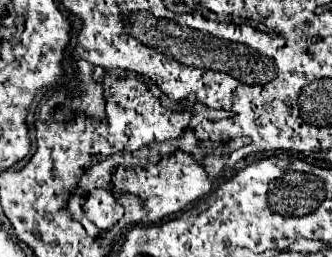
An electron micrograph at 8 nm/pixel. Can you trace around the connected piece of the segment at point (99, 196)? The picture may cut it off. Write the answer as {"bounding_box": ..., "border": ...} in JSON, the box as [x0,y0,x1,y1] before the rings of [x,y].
{"bounding_box":[84,188,125,230],"border":[[[103,188],[96,189],[89,194],[84,206],[86,216],[102,230],[115,225],[125,213],[123,206],[110,191]]]}

